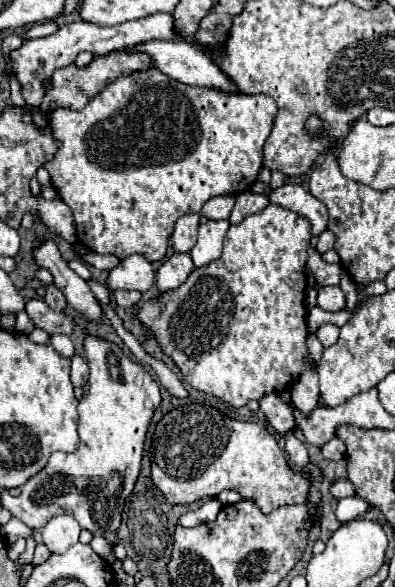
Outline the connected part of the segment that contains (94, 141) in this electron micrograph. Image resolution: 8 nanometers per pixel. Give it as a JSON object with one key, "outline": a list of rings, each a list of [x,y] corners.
{"outline":[[[149,68],[149,70],[141,70],[141,72],[133,72],[129,76],[117,78],[101,94],[97,94],[93,100],[89,100],[89,104],[83,110],[67,110],[67,108],[53,110],[51,128],[53,128],[53,136],[61,142],[61,148],[57,150],[55,158],[45,164],[45,168],[51,174],[51,184],[55,186],[57,194],[73,210],[77,238],[81,244],[85,244],[89,250],[93,250],[97,254],[115,254],[121,260],[131,254],[143,254],[149,262],[159,262],[159,260],[163,260],[163,256],[167,252],[169,236],[173,234],[173,226],[181,216],[197,214],[209,198],[215,198],[221,194],[237,196],[253,186],[253,182],[257,180],[257,174],[263,166],[263,144],[273,128],[275,112],[277,112],[277,104],[267,94],[257,94],[257,96],[249,96],[249,94],[241,94],[241,92],[227,94],[227,92],[219,92],[219,90],[211,90],[211,88],[185,86],[177,80],[171,80],[157,68]]]}

